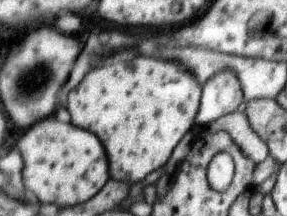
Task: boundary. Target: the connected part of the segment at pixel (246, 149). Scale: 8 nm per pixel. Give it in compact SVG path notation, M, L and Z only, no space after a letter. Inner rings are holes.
M234 111L221 116L218 120L212 121L204 127L209 133L225 132L235 142L241 152L260 163L269 154L267 145L253 132L244 112Z

